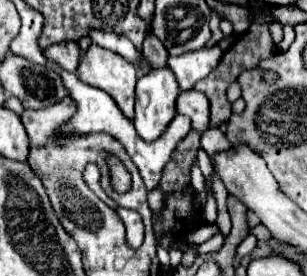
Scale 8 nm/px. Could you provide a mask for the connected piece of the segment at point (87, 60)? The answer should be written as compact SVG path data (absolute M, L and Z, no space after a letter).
M90 44L86 52L80 56L78 78L90 86L96 86L108 92L118 108L134 118L134 86L136 86L136 68L126 58L112 50L104 50L102 46Z

